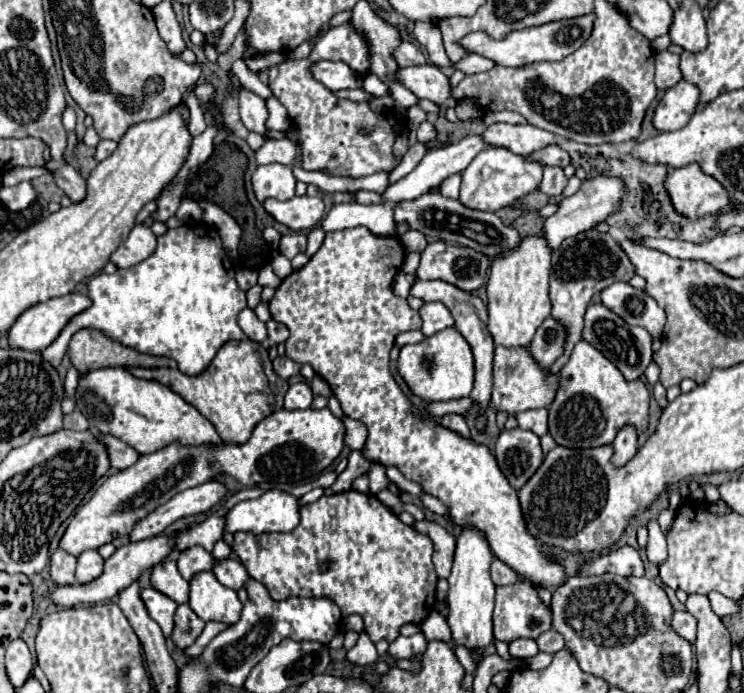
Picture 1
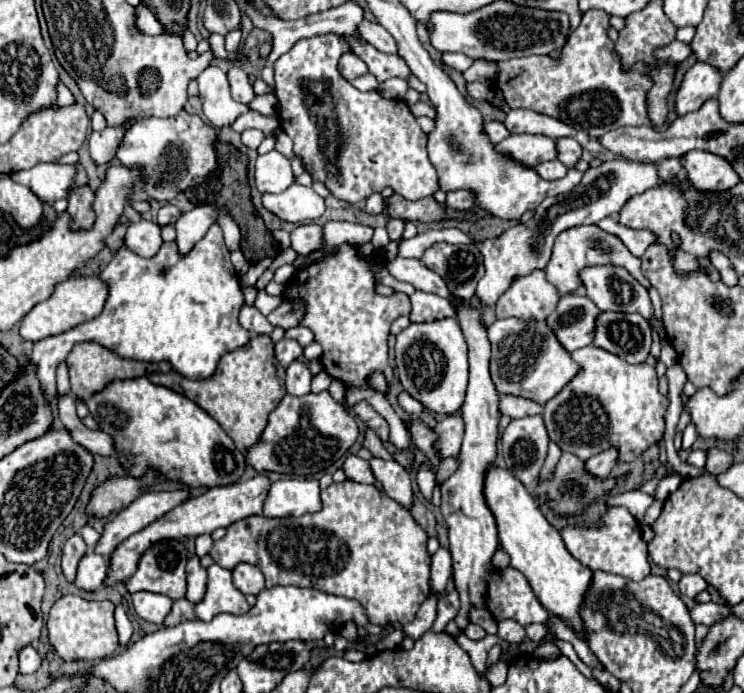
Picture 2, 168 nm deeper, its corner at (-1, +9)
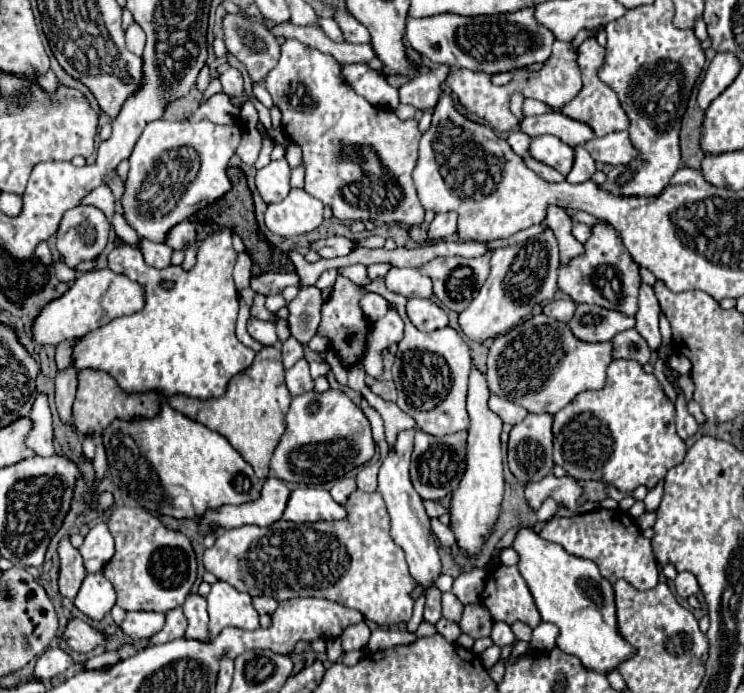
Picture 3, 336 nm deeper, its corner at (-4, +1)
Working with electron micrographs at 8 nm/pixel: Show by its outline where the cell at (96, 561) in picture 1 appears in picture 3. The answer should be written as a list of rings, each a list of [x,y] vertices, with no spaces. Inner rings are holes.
[[[104,572],[88,574],[74,600],[76,608],[82,610],[92,620],[102,620],[104,614],[110,612],[114,602],[116,602],[114,586],[108,582]]]

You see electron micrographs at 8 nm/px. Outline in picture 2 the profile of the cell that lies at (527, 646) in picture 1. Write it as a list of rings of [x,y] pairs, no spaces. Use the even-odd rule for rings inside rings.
[[[505,620],[505,622],[499,622],[497,638],[503,640],[503,642],[509,642],[509,644],[519,644],[525,638],[525,630],[523,630],[523,626],[519,622]]]

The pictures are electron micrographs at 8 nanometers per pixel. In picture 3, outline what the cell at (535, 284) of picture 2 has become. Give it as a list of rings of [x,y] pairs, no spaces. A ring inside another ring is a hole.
[[[552,300],[542,308],[542,312],[546,316],[550,316],[558,322],[568,322],[568,318],[572,318],[574,310],[576,310],[576,302],[572,302],[572,300]]]

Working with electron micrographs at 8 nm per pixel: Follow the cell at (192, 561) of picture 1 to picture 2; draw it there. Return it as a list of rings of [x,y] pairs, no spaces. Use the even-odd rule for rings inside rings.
[[[193,556],[187,562],[187,594],[185,594],[185,598],[191,604],[201,602],[201,598],[205,596],[205,582],[207,582],[207,570],[203,570],[199,558]]]

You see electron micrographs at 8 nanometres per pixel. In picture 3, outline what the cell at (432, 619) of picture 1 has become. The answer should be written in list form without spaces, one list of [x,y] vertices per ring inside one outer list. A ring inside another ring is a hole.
[[[474,568],[470,572],[460,574],[454,580],[452,586],[452,594],[466,606],[472,602],[480,602],[480,594],[484,590],[484,582],[486,582],[486,568]]]

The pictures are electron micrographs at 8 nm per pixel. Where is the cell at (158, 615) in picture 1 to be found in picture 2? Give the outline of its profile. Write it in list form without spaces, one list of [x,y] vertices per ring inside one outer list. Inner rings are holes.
[[[135,592],[131,594],[131,604],[135,608],[135,614],[143,618],[145,622],[161,624],[165,616],[171,610],[173,600],[165,598],[163,594],[151,594],[151,592]]]

